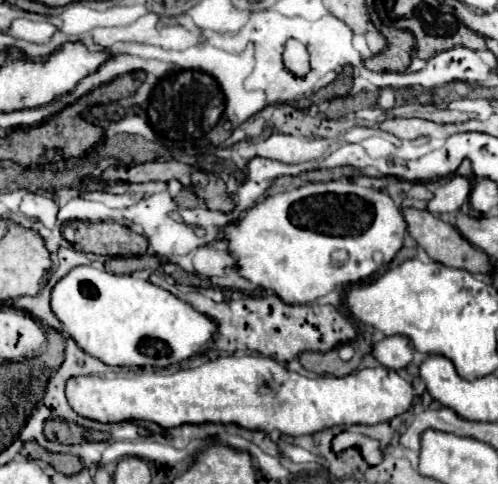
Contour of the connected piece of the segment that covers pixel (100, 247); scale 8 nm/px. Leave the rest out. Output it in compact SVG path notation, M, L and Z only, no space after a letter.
M72 221L66 227L72 229L72 239L70 239L72 245L84 253L130 257L130 255L144 255L148 249L146 237L114 221L102 221L102 223Z

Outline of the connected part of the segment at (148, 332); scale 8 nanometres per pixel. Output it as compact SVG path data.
M90 265L72 269L56 283L50 307L78 347L106 365L168 367L200 353L218 331L216 319L196 311L170 291L146 279L114 275Z

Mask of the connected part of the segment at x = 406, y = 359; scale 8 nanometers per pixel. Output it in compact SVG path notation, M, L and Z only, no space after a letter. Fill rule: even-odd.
M394 335L394 337L386 337L386 339L380 341L380 343L374 343L372 355L374 355L382 365L400 371L400 369L404 369L404 367L412 361L414 347L412 347L412 343L408 343L408 339Z

